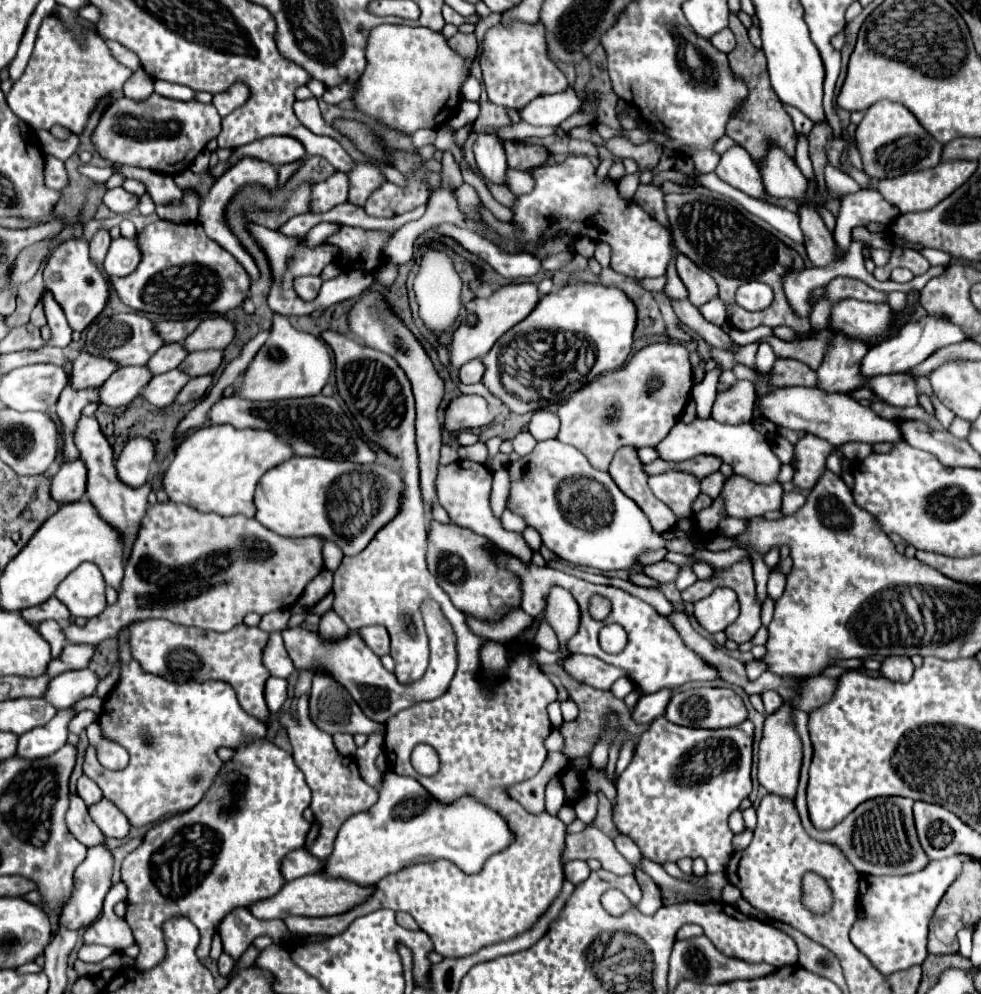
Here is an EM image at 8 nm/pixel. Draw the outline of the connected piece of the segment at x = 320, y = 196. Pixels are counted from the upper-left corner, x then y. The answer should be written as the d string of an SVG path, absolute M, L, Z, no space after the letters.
M336 171L327 180L315 184L311 194L311 210L327 212L333 206L346 202L349 189L347 174Z

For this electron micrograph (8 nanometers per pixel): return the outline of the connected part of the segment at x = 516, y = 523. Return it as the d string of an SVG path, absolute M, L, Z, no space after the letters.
M507 510L501 516L501 524L509 532L523 532L526 528L525 521L520 516L513 514L513 512L507 512Z

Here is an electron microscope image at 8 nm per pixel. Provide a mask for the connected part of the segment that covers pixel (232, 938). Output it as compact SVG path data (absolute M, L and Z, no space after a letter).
M237 908L235 912L231 912L231 916L227 916L223 920L223 924L219 926L219 934L223 940L223 950L233 958L235 968L239 958L243 956L243 952L247 950L247 946L261 934L271 936L273 940L281 940L289 936L289 930L285 926L283 920L257 920L255 916L251 916L249 910L245 908Z

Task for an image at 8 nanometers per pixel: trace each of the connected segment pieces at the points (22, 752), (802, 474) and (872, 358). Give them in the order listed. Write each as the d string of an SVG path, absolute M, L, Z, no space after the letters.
M71 707L67 710L59 710L49 724L25 732L19 738L17 756L39 758L39 756L49 756L57 752L59 748L63 748L67 742L67 732L69 732L67 726L76 714L77 712Z
M805 434L795 444L795 456L793 456L793 462L791 462L793 468L795 468L793 484L797 488L811 490L815 486L815 482L819 480L819 476L823 474L825 460L827 460L831 450L833 450L831 444L827 444L825 440Z
M923 316L915 322L907 322L897 336L881 342L881 344L875 344L869 348L867 356L863 358L863 364L861 364L861 374L865 380L869 380L871 376L879 376L879 374L893 374L893 372L909 372L911 368L915 368L917 364L921 364L923 360L927 360L933 352L937 352L939 348L943 346L949 346L949 344L957 344L957 342L963 342L965 340L965 334L959 332L959 326L951 324L949 320L943 320L941 316Z

